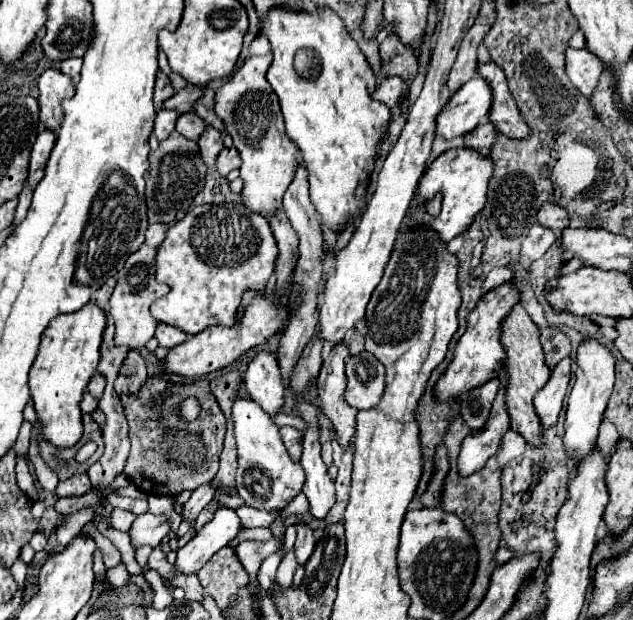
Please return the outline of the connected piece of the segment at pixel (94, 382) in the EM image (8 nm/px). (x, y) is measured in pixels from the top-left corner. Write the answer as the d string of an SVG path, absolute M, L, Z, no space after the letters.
M96 372L92 378L90 378L90 384L88 384L88 392L94 396L94 398L100 398L102 392L106 388L106 382L104 382L104 376L100 376L100 372Z

